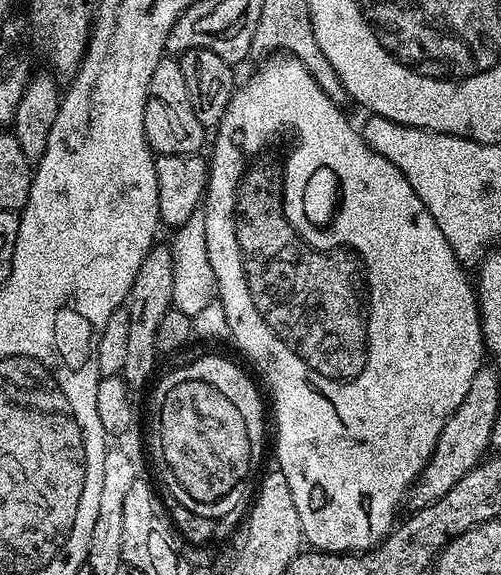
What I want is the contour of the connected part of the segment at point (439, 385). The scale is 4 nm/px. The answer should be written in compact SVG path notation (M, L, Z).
M275 55L270 59L264 60L260 64L259 70L248 79L247 82L240 84L236 88L233 99L229 103L227 113L221 119L215 137L215 151L209 155L209 178L207 182L207 191L205 194L205 212L207 223L205 225L205 237L208 240L209 261L213 267L213 273L216 275L216 287L218 289L217 301L223 306L225 316L229 321L230 340L235 341L235 345L255 364L257 372L263 376L263 381L267 384L267 389L271 392L271 401L275 404L275 429L279 434L275 437L275 457L279 460L277 465L278 472L285 475L289 482L289 491L293 491L293 503L297 506L297 515L301 519L301 531L303 532L304 542L312 550L320 553L335 553L338 555L362 555L376 546L383 544L391 536L396 528L395 512L399 509L399 504L405 501L412 485L419 479L420 473L426 467L431 453L435 450L437 439L445 427L445 423L461 407L469 387L473 383L473 375L485 364L485 342L483 339L483 322L479 320L479 299L476 286L467 278L467 273L460 261L455 258L455 252L451 242L445 239L443 227L433 220L430 208L424 206L423 199L418 197L413 191L413 187L405 179L405 175L389 159L377 155L367 146L363 140L363 134L358 128L351 126L351 121L342 113L343 109L335 104L314 81L305 66L295 57L288 55Z

